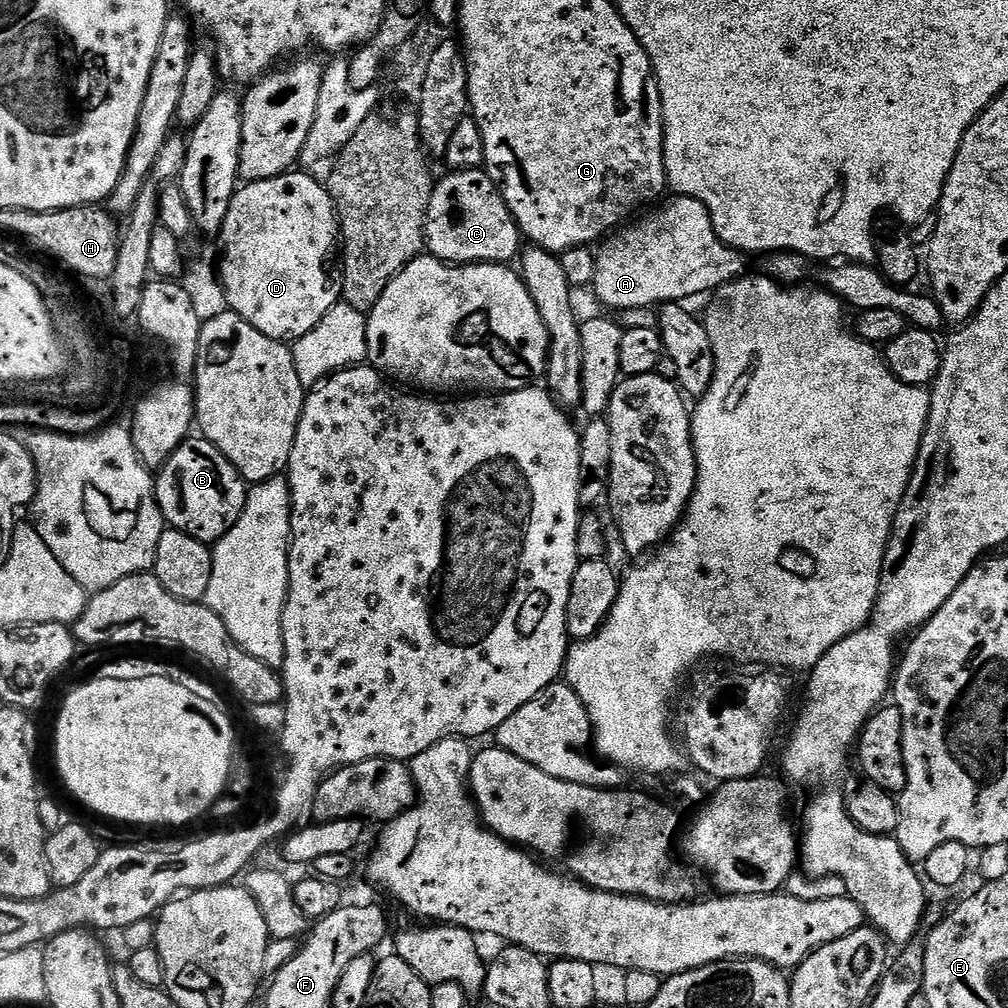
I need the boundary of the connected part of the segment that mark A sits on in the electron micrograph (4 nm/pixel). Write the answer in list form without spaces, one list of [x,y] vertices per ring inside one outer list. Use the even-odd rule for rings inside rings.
[[[689,196],[671,197],[672,200],[663,201],[656,210],[648,213],[634,224],[629,223],[625,228],[615,231],[609,235],[602,243],[600,250],[596,252],[595,274],[592,279],[591,289],[594,290],[597,298],[608,308],[618,310],[618,312],[625,312],[630,309],[640,309],[648,307],[657,307],[666,303],[677,303],[687,301],[686,298],[696,296],[702,292],[707,294],[715,293],[717,290],[724,287],[725,284],[730,284],[734,280],[739,280],[741,276],[745,275],[746,268],[744,268],[744,260],[746,260],[745,253],[741,252],[738,248],[732,248],[729,244],[723,244],[718,238],[718,234],[714,230],[714,222],[710,218],[710,210],[706,210],[706,206],[697,199],[690,198]]]

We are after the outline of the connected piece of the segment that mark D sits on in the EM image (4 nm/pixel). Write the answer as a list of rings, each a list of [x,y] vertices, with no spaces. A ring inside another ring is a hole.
[[[289,170],[281,176],[253,180],[237,187],[226,214],[226,222],[218,233],[218,277],[224,288],[227,307],[250,322],[254,330],[266,334],[266,338],[281,342],[295,342],[310,334],[310,330],[314,330],[314,326],[326,318],[326,310],[342,300],[342,288],[337,277],[335,280],[328,273],[328,255],[332,247],[338,244],[336,203],[321,181],[319,184],[314,177],[296,171]]]

